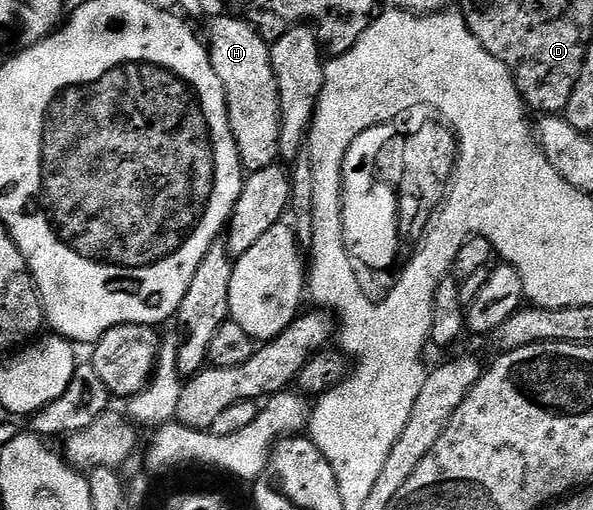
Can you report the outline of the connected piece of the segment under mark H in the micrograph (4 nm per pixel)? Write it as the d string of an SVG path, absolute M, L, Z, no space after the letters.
M239 16L239 18L215 18L211 22L211 42L209 38L209 49L211 52L211 63L213 68L217 72L217 76L221 80L221 84L225 88L227 93L227 107L231 110L231 131L235 137L235 143L237 144L237 152L239 153L239 159L243 165L244 171L250 172L252 170L260 170L261 168L269 168L276 165L279 158L279 137L281 136L281 118L283 112L279 107L279 89L277 88L277 76L273 72L273 60L271 59L271 46L268 39L264 38L246 17Z

